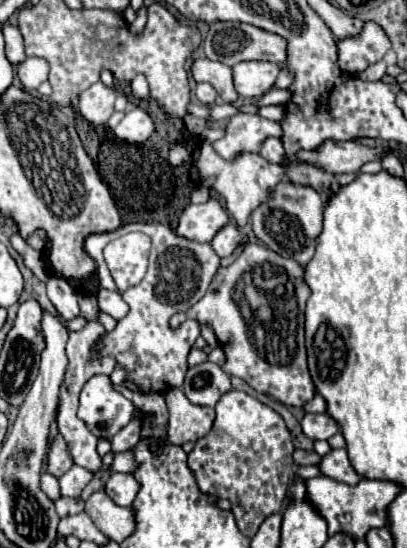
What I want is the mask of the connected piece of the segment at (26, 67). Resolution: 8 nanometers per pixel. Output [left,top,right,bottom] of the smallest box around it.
[16,58,48,90]

